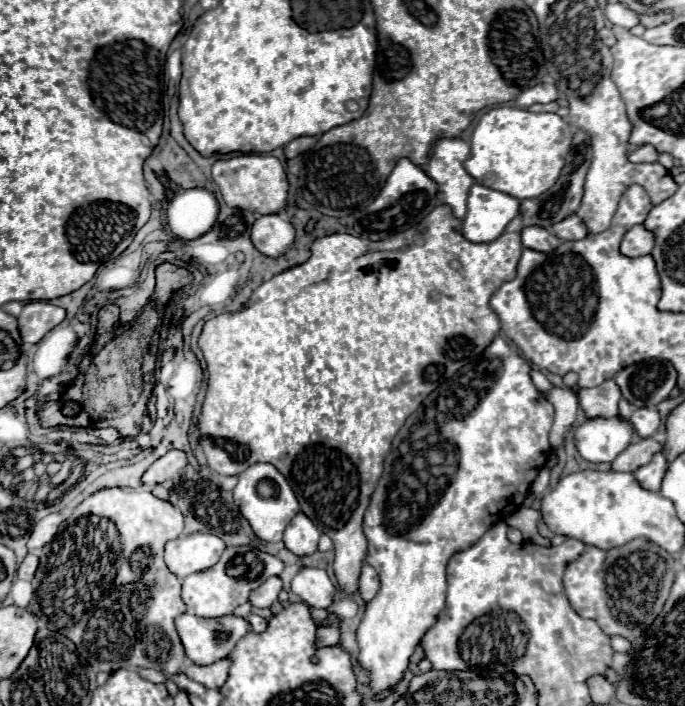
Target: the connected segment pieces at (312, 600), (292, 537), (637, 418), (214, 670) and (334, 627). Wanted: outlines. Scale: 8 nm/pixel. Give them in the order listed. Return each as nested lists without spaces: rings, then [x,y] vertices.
[[[300,569],[292,579],[292,591],[306,605],[322,609],[326,609],[336,597],[336,587],[324,569]]]
[[[298,513],[298,517],[294,517],[294,521],[290,521],[290,525],[286,527],[286,533],[284,533],[286,549],[298,557],[316,553],[318,539],[320,539],[320,531],[304,513]]]
[[[636,409],[630,423],[634,425],[634,431],[646,439],[652,437],[660,425],[660,415],[656,409]]]
[[[222,659],[220,663],[212,663],[206,667],[198,667],[198,665],[190,665],[186,669],[186,675],[194,681],[198,681],[204,687],[210,689],[218,689],[226,683],[228,679],[228,667],[230,667],[230,659]]]
[[[330,615],[332,623],[326,627],[318,629],[318,645],[334,645],[340,641],[340,629],[338,629],[338,619]]]

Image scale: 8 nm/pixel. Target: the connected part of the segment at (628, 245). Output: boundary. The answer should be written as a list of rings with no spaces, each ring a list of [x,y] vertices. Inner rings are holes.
[[[634,225],[632,229],[624,233],[622,243],[620,243],[620,253],[630,259],[636,259],[636,257],[650,255],[652,247],[654,247],[652,233],[646,231],[642,225]]]

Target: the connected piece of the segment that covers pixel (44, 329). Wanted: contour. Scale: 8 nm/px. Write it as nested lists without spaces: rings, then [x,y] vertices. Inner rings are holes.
[[[48,301],[26,303],[18,317],[18,329],[20,329],[22,341],[38,343],[50,329],[60,325],[64,317],[66,317],[66,311]]]

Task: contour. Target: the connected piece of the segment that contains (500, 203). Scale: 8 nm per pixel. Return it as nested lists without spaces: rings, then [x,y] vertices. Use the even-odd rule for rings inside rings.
[[[474,183],[468,195],[468,211],[464,217],[464,237],[472,243],[496,241],[506,225],[518,215],[520,201],[512,195],[494,191]]]

